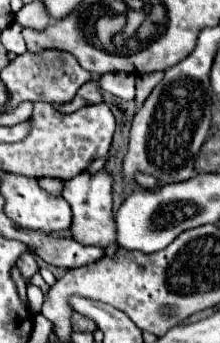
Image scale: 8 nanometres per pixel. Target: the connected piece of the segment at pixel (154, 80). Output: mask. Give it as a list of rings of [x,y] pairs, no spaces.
[[[163,71],[157,73],[147,73],[147,75],[137,75],[137,93],[135,93],[135,103],[137,107],[143,105],[143,101],[149,97],[153,87],[163,79]]]

